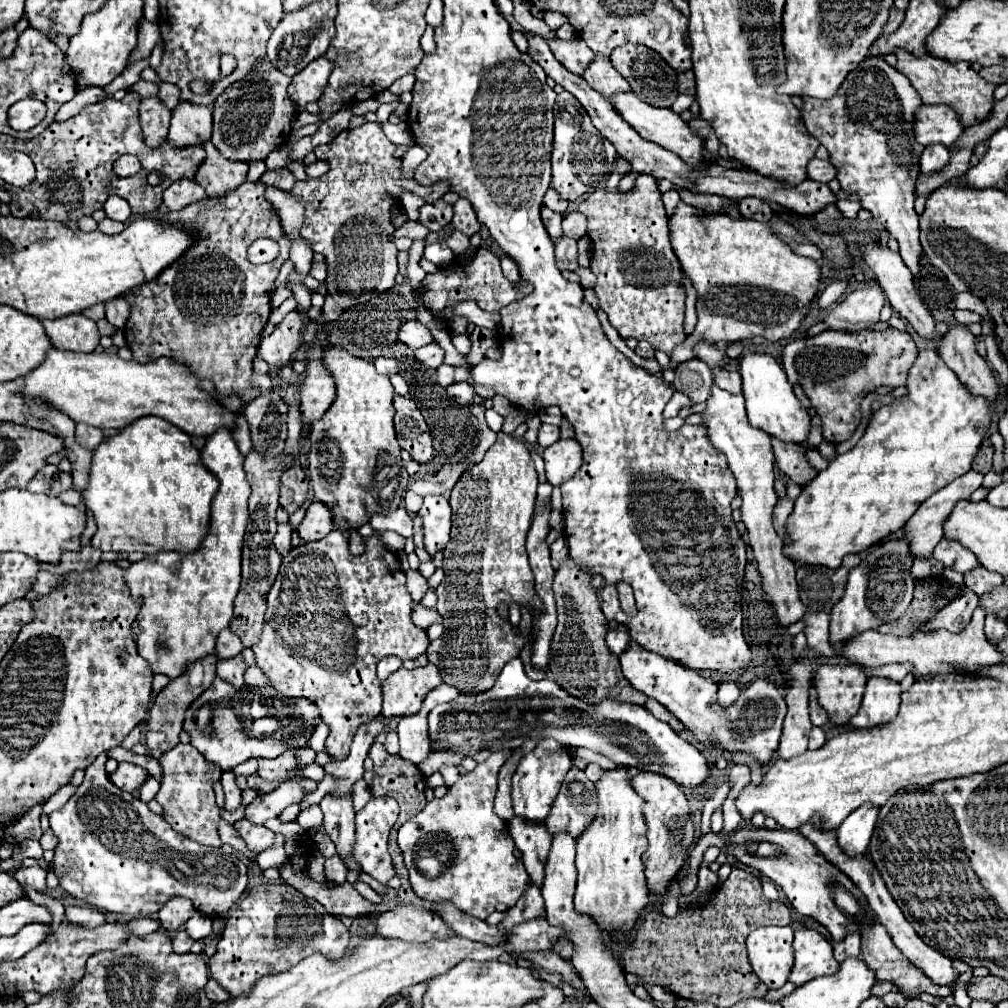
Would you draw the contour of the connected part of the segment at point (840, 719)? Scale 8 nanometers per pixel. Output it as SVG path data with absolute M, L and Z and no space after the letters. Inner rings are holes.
M853 663L821 665L815 671L813 685L817 689L819 705L829 711L831 723L845 725L859 711L865 683L865 669Z

